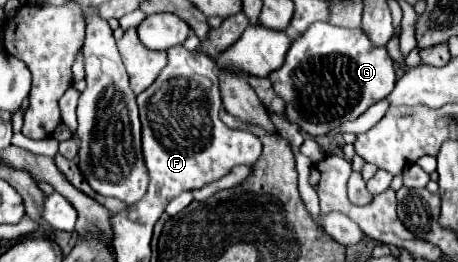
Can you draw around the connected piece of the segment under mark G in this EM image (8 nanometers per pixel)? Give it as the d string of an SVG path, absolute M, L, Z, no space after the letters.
M315 22L291 42L283 66L271 72L269 80L275 94L285 102L289 122L301 132L319 138L343 122L355 120L377 100L387 98L397 76L387 48L373 46L363 30Z

